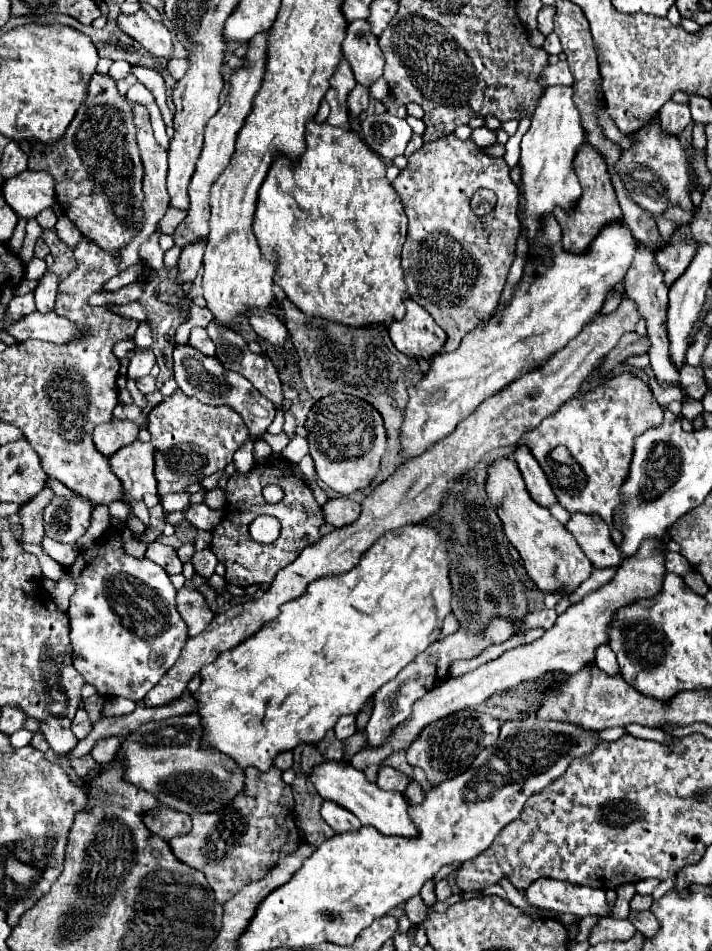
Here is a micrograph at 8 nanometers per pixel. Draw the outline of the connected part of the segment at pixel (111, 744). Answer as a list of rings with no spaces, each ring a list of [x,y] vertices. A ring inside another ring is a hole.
[[[104,738],[100,742],[96,742],[96,746],[92,748],[90,756],[98,762],[98,764],[108,764],[114,760],[114,754],[120,746],[120,740],[118,738]]]

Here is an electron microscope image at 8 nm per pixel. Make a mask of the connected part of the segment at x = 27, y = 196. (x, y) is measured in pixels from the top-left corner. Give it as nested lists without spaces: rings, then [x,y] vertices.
[[[26,170],[14,178],[8,178],[2,186],[2,194],[10,208],[24,218],[34,218],[56,202],[54,180],[48,172]]]

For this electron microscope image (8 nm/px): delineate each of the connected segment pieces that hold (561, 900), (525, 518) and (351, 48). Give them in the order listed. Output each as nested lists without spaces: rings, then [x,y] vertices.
[[[538,878],[532,882],[530,888],[524,890],[524,898],[530,906],[550,912],[570,912],[580,918],[588,914],[608,914],[604,890],[588,888],[588,886],[574,886],[570,882],[558,882],[552,878]]]
[[[502,456],[488,466],[486,494],[502,520],[506,538],[520,552],[526,572],[540,590],[554,592],[558,588],[566,588],[568,592],[574,592],[592,574],[592,562],[586,558],[586,554],[582,554],[572,534],[568,534],[568,530],[550,516],[548,508],[542,508],[528,494],[514,458]]]
[[[358,20],[358,22],[348,24],[342,52],[358,84],[370,86],[382,76],[384,56],[378,46],[378,36],[370,34],[368,20]]]

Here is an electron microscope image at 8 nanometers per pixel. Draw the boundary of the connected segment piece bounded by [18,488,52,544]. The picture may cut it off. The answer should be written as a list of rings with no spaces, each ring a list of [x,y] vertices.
[[[44,488],[40,494],[36,494],[26,506],[20,508],[20,526],[22,526],[22,536],[20,544],[42,544],[44,538],[44,526],[42,526],[42,510],[52,498],[52,490]]]

